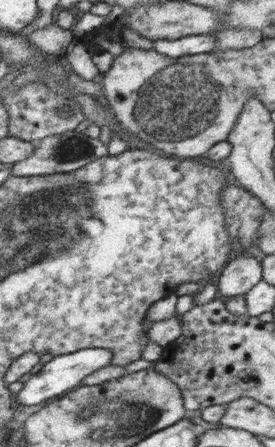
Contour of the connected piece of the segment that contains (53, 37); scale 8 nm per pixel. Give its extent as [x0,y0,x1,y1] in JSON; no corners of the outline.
[28,20,73,58]

